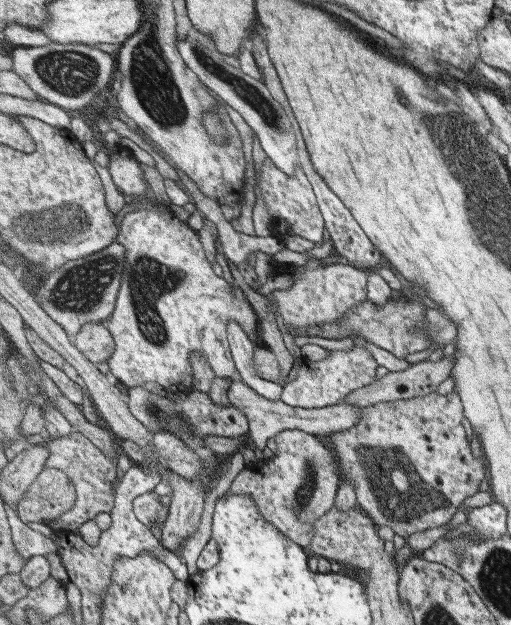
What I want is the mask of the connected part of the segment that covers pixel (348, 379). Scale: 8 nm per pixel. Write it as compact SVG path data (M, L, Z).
M356 345L348 351L328 352L330 356L320 362L312 362L303 357L294 358L296 365L300 366L297 371L299 377L284 384L283 402L290 404L290 406L306 409L325 408L342 403L342 400L352 391L358 391L359 388L375 382L378 364L372 354L364 349L364 346L358 347Z

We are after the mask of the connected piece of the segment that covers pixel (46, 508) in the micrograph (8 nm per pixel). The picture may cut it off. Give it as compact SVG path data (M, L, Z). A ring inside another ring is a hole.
M46 466L38 480L16 510L24 522L50 524L58 517L66 516L77 506L79 492L70 476L59 468Z

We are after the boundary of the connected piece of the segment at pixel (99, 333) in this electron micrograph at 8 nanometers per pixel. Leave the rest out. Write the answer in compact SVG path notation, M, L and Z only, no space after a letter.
M89 322L74 341L80 351L94 363L109 363L117 344L108 322Z

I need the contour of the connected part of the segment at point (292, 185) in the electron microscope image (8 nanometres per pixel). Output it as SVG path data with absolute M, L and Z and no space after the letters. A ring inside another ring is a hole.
M267 156L260 168L260 174L259 187L262 197L270 214L275 218L275 223L278 220L286 220L293 225L293 229L290 229L291 234L300 235L310 242L320 244L325 239L325 220L322 220L322 210L318 210L319 204L316 204L317 196L302 168L299 168L296 176L290 176Z

